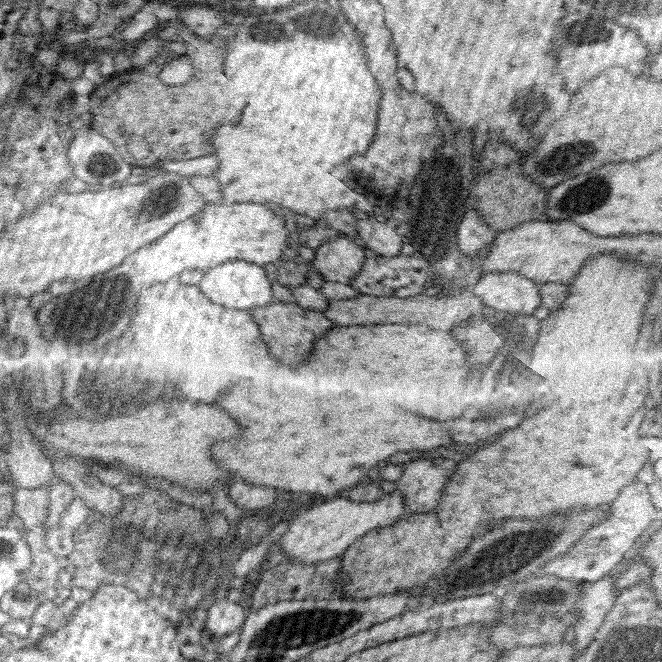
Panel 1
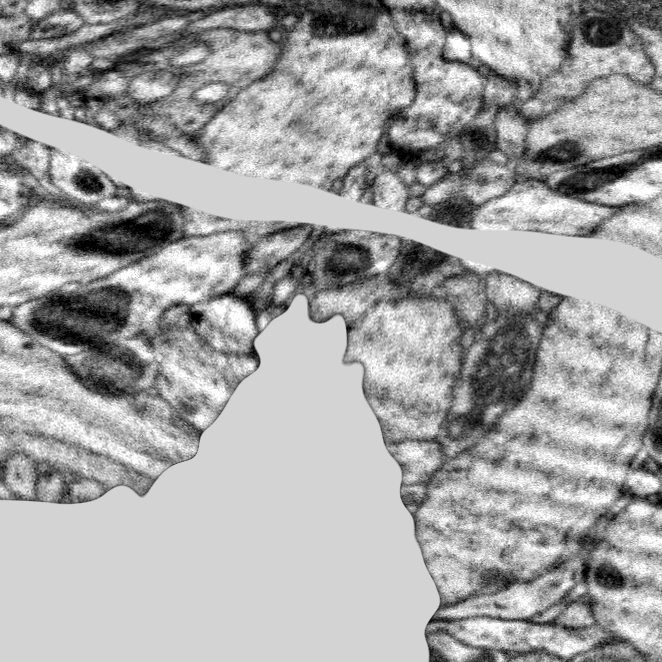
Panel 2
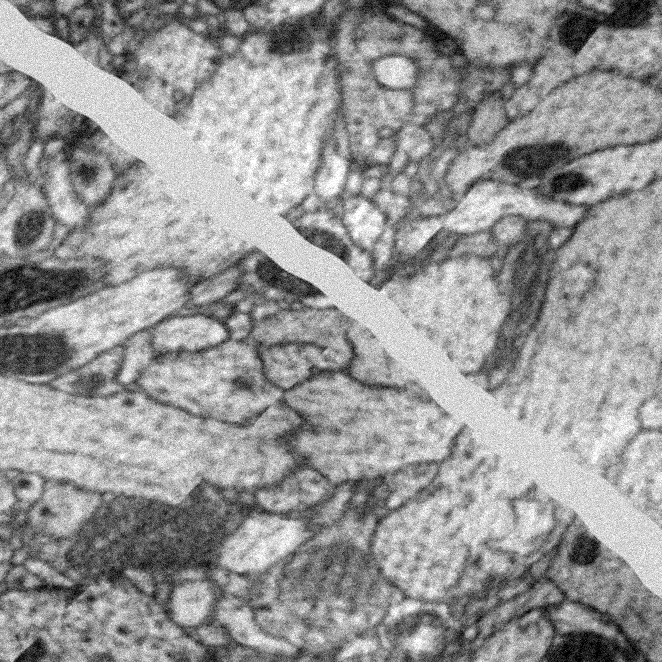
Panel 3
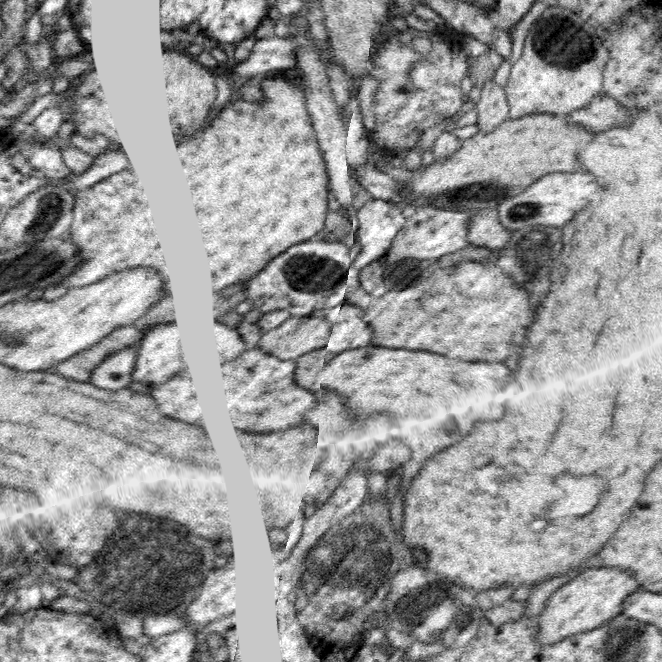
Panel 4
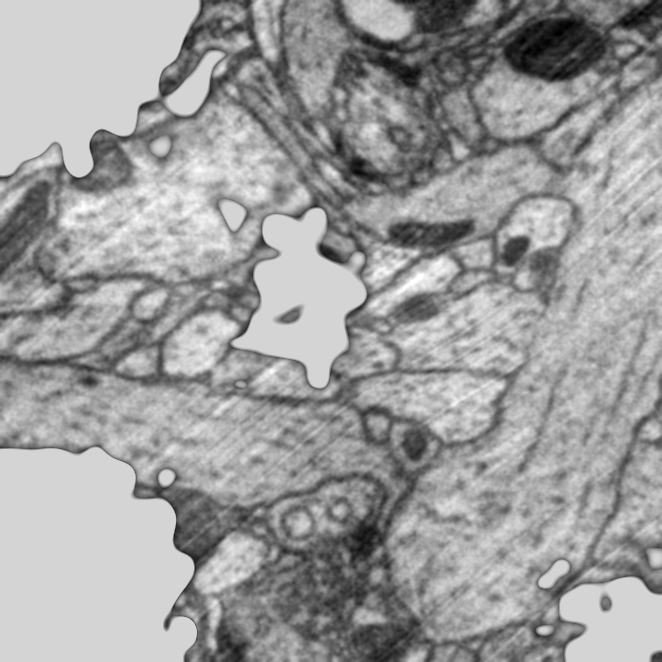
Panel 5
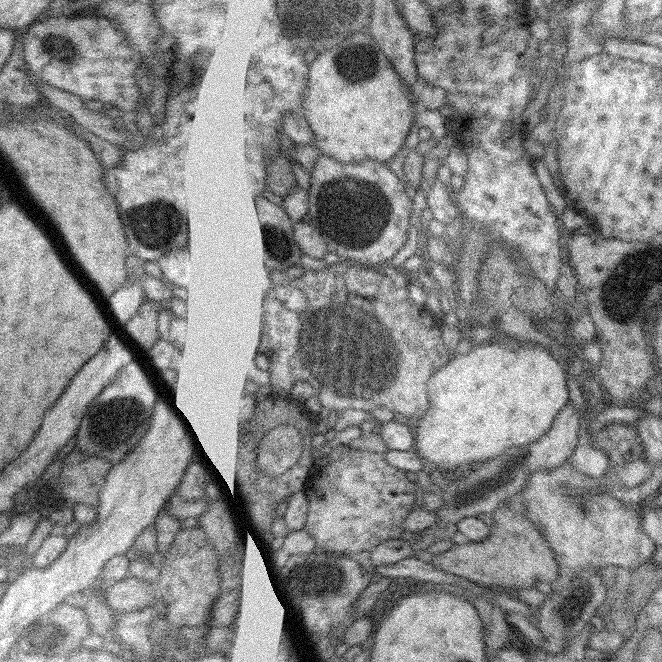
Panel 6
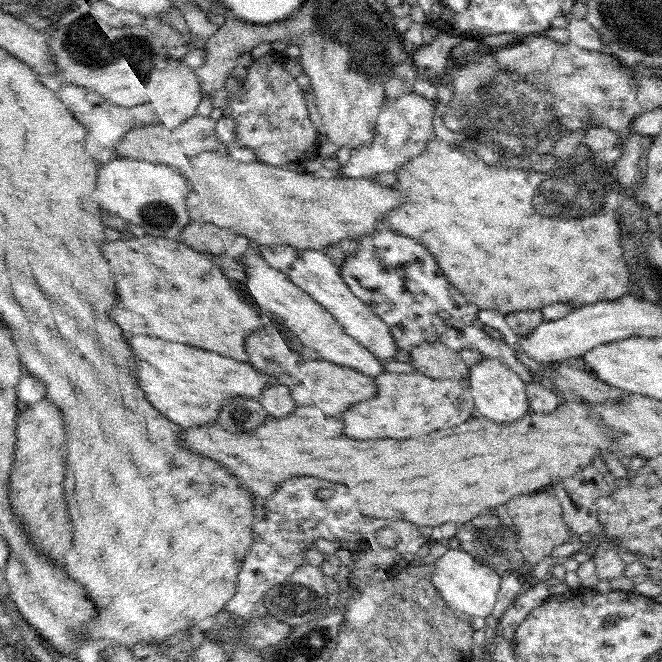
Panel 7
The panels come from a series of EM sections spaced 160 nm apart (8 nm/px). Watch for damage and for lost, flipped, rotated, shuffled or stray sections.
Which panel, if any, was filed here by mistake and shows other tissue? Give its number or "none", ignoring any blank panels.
6

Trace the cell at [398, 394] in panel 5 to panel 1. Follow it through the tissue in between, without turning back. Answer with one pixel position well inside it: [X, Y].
[299, 432]

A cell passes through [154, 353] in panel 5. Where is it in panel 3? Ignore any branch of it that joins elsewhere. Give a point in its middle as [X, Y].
[139, 354]

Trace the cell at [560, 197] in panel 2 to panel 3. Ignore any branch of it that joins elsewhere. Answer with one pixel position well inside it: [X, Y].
[476, 210]

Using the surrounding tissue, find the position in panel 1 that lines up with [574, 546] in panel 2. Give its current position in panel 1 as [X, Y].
[602, 524]

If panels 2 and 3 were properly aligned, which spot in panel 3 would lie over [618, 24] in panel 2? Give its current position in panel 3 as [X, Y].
[650, 6]

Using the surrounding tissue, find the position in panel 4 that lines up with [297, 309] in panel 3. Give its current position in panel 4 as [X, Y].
[327, 310]

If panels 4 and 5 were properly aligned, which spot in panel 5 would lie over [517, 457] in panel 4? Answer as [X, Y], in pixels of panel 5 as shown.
[484, 476]

